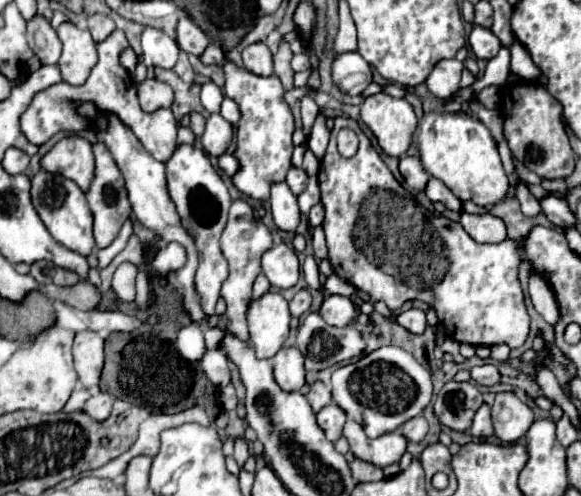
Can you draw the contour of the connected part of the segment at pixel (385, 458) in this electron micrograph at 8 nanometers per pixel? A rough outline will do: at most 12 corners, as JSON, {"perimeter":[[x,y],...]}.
{"perimeter":[[347,421],[343,435],[355,457],[381,469],[399,463],[407,439],[399,431],[369,439]]}

